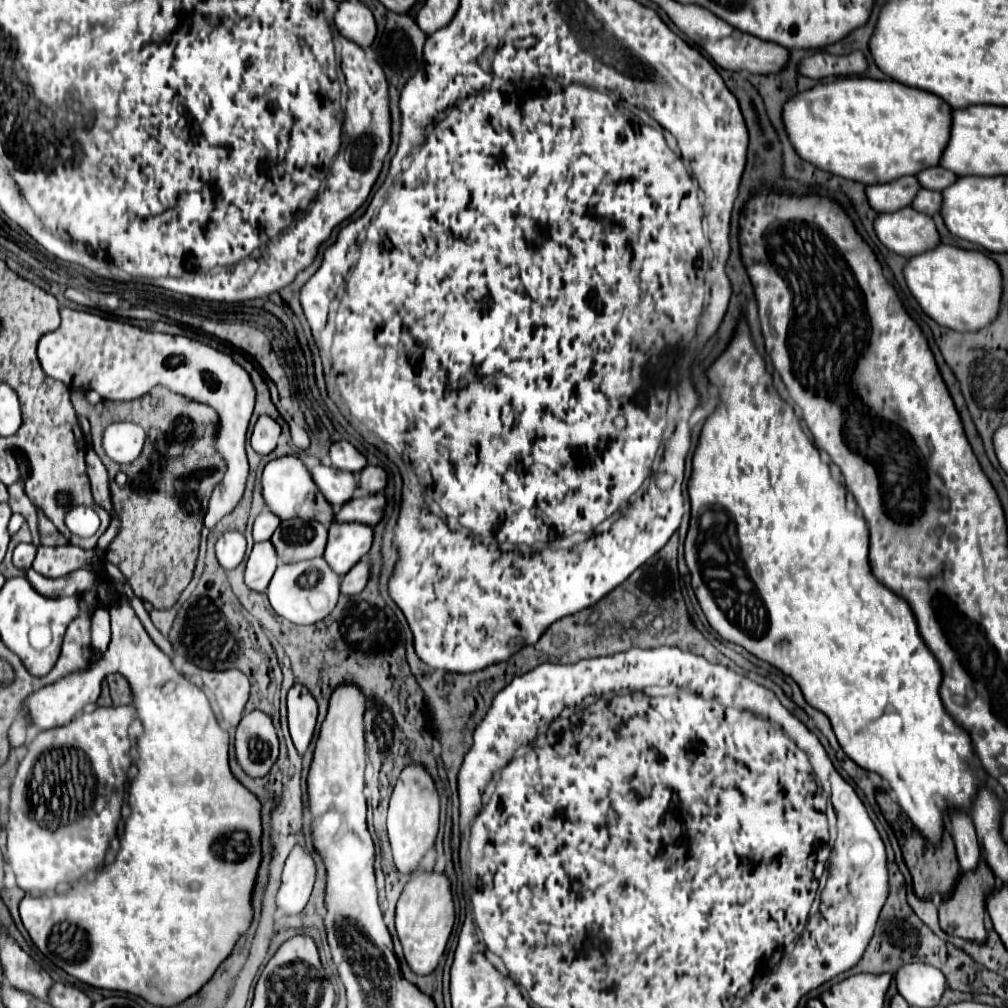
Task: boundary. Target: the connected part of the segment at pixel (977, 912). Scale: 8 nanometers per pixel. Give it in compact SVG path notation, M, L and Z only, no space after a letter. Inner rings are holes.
M984 860L980 862L980 868L976 872L962 872L954 894L942 902L938 906L940 912L940 926L946 934L950 936L958 936L964 938L968 942L980 944L984 946L988 940L988 932L984 928L984 916L986 916L986 900L992 896L992 892L996 890L996 878L990 872L990 868L984 864Z

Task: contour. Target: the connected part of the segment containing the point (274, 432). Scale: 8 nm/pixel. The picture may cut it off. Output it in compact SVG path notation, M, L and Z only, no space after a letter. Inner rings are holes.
M260 416L254 426L250 444L260 456L266 456L276 448L278 436L280 436L280 426L270 416Z

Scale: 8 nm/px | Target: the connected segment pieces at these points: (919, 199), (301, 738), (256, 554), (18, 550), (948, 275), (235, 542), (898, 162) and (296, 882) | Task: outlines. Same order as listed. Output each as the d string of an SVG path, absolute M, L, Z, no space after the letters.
M922 188L922 190L918 190L918 194L914 196L912 206L914 206L918 212L922 212L922 214L932 216L932 214L936 214L936 212L940 210L940 200L942 200L940 192Z
M294 684L288 692L288 726L298 754L304 754L312 742L316 716L318 706L312 694L304 686Z
M270 540L254 544L248 556L248 562L246 562L246 570L244 570L246 586L250 586L256 592L264 592L268 588L268 582L276 566L278 566L278 558L276 558L276 552Z
M18 544L12 554L12 562L20 570L28 570L32 566L32 560L36 556L36 546L34 544Z
M940 244L932 250L908 258L902 274L920 308L940 326L958 332L972 332L988 326L998 314L1002 276L996 262L982 252Z
M226 530L216 540L216 558L222 568L232 570L244 560L246 538L238 530Z
M840 78L798 92L782 108L782 124L794 152L812 166L834 176L862 184L882 184L906 174L918 174L922 168L938 166L940 154L950 134L950 106L938 96L904 86L894 80Z
M296 846L286 860L282 872L282 886L276 894L276 908L280 914L296 916L304 910L312 892L314 876L316 868L312 856L304 848Z

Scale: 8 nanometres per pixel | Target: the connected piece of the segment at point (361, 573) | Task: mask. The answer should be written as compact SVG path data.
M360 560L360 562L342 578L340 592L346 594L346 596L358 594L358 592L364 590L366 580L368 580L368 562L366 562L366 560Z

